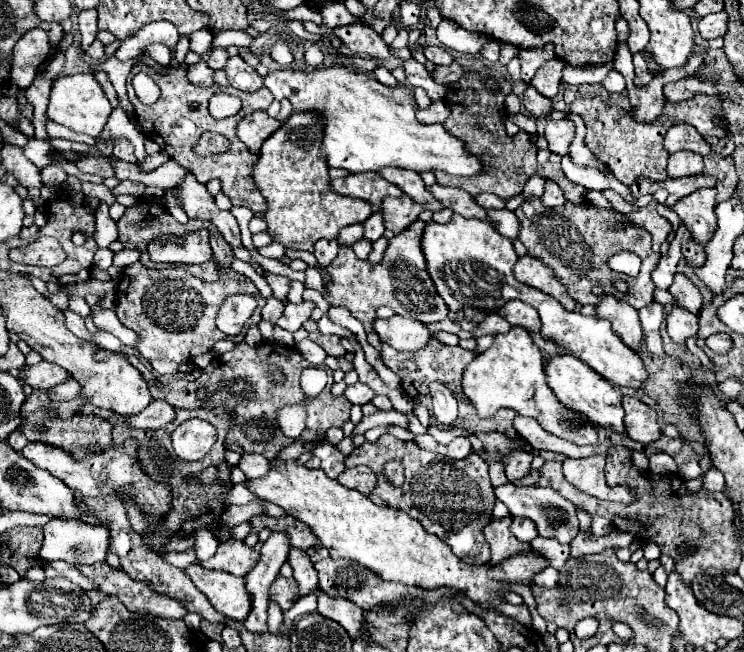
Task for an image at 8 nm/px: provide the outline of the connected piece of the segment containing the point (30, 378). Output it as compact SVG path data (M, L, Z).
M40 362L36 366L24 366L22 368L22 380L32 386L32 388L40 388L40 390L48 390L60 382L64 382L70 374L64 368L58 368L56 364L50 362Z

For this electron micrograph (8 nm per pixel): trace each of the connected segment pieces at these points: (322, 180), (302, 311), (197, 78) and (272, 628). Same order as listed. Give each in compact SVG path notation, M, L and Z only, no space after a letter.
M294 112L288 122L282 124L260 148L260 158L256 166L252 168L252 180L256 184L256 190L262 192L262 196L268 202L268 210L264 212L264 220L268 224L266 232L272 240L280 242L286 248L298 248L298 250L314 250L314 244L320 238L336 238L338 230L350 224L362 224L370 214L372 206L364 200L350 198L350 196L338 196L328 186L328 164L326 160L318 158L318 148L322 144L322 120L314 112Z
M302 302L302 304L288 304L284 314L276 320L276 324L282 328L282 330L288 330L288 332L296 332L312 314L312 310L316 308L314 302Z
M202 60L198 64L188 66L188 72L186 72L188 82L194 84L194 86L200 86L200 88L206 88L206 86L212 86L214 84L212 74L214 74L214 70L208 68L208 64L202 62Z
M270 602L270 606L268 606L268 632L280 634L280 626L282 626L282 610L278 604Z

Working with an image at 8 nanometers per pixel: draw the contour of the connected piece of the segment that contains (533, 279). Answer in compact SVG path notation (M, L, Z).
M522 256L518 258L516 266L514 266L514 276L518 282L522 284L528 284L544 294L550 294L552 298L556 298L566 310L574 310L576 308L576 302L568 296L566 288L556 280L554 272L544 266L540 260L532 258L532 256Z

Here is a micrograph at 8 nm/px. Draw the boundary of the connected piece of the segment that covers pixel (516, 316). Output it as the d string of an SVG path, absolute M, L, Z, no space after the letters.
M512 300L512 302L508 302L508 304L504 304L504 308L500 308L500 312L498 312L504 320L508 320L512 326L520 326L520 328L526 328L528 332L540 332L540 316L538 316L538 312L532 308L532 306L528 306L528 304L524 304L524 302L520 302L520 300Z

